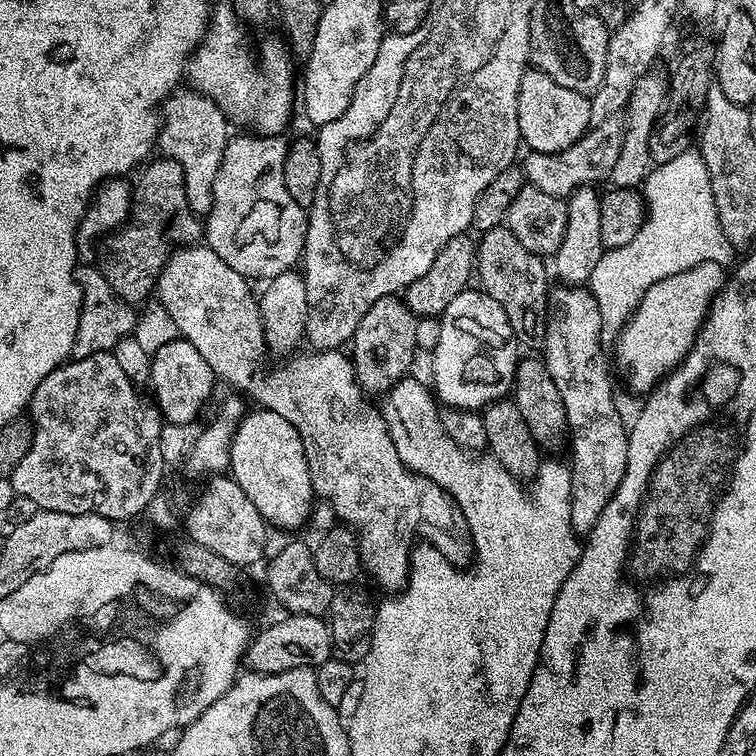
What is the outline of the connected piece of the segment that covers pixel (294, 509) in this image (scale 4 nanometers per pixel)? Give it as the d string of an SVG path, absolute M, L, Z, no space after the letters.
M267 410L249 411L240 421L238 430L232 439L230 450L230 476L238 486L246 492L248 498L258 508L261 518L273 529L300 528L309 523L314 511L314 493L310 482L310 466L306 462L306 454L302 446L302 438L298 430L282 414L274 414Z

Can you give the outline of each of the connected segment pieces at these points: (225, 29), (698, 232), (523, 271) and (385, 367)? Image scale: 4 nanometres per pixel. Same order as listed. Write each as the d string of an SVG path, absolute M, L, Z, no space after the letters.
M217 3L210 13L204 36L196 46L195 52L188 58L186 80L202 96L208 96L222 109L229 121L240 124L252 124L251 131L262 136L278 136L285 130L292 116L292 103L298 100L298 76L292 73L293 53L283 39L264 40L260 44L260 65L252 61L250 53L244 49L244 32L240 29L242 20L231 3Z
M689 150L671 159L670 162L653 167L642 185L642 196L646 201L647 216L638 234L635 234L633 241L626 246L607 249L598 264L594 266L593 273L586 283L593 298L598 302L598 310L604 323L604 335L608 338L615 337L624 327L626 321L632 317L632 311L638 306L646 290L654 286L654 282L706 262L714 262L721 266L733 263L734 245L726 238L720 225L714 194L710 190L710 178L699 151Z
M507 226L491 228L479 237L476 245L476 270L479 287L506 310L506 318L517 341L528 348L539 349L544 342L550 311L550 283L545 261L534 255Z
M399 295L378 298L378 302L362 314L362 322L358 322L358 330L350 341L350 359L356 381L369 397L383 397L411 369L408 367L412 364L412 351L418 338L417 321Z

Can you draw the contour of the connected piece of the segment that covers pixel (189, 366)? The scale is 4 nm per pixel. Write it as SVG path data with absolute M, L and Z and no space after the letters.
M177 338L160 350L151 355L151 379L150 387L154 397L154 403L160 409L160 415L165 421L168 420L172 424L192 424L200 416L200 411L208 404L208 399L212 396L212 387L218 384L218 378L210 370L210 366L206 363L206 358L202 358L202 354L198 354L198 350L194 350L194 346L190 346L190 342L183 338Z

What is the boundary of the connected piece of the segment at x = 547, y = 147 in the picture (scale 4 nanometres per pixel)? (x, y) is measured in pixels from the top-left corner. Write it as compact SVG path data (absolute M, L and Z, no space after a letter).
M529 67L522 74L522 82L518 86L518 126L520 127L521 141L531 151L561 152L574 146L574 142L581 140L592 124L591 109L591 99L585 93L566 90L566 86L558 86L558 82L554 82L554 78L550 78L550 74L541 72L539 68Z

